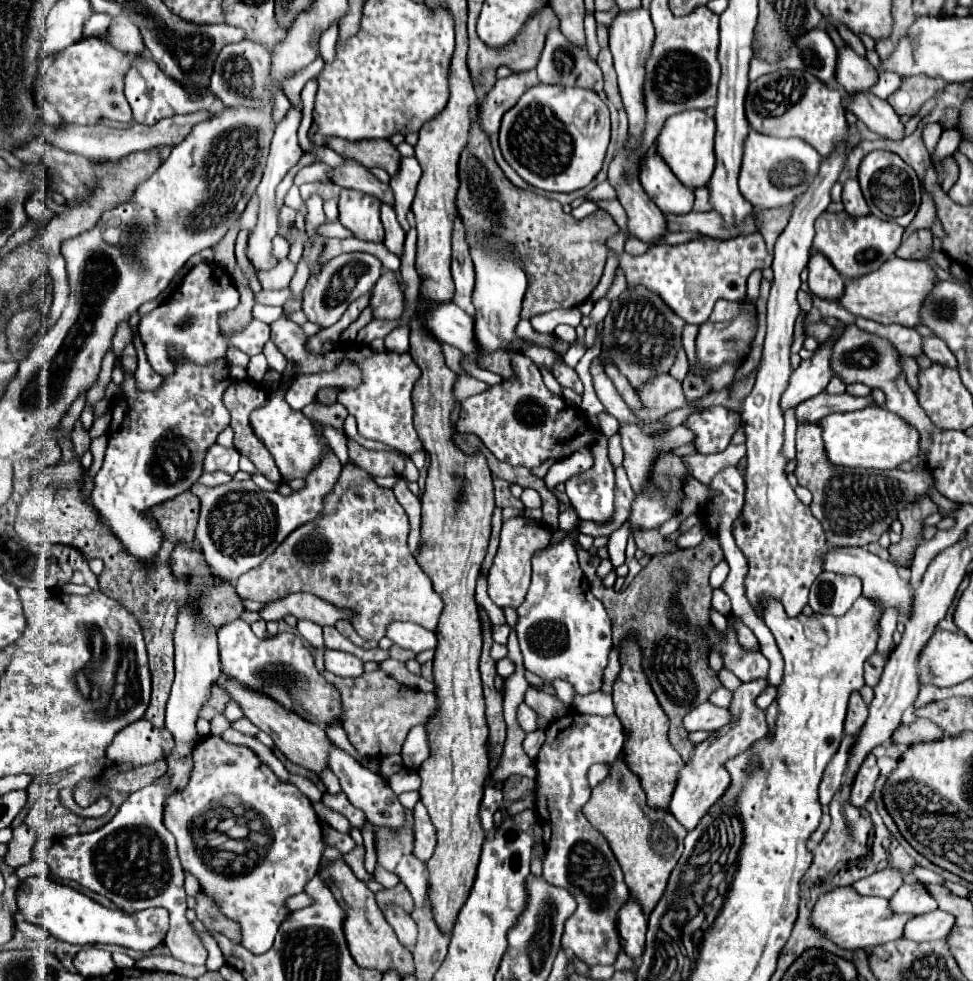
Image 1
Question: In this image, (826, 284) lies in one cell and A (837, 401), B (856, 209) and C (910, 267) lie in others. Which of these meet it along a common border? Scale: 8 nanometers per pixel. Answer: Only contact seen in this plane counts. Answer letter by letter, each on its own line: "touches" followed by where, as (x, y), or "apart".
A: apart
B: apart
C: touches (843, 291)

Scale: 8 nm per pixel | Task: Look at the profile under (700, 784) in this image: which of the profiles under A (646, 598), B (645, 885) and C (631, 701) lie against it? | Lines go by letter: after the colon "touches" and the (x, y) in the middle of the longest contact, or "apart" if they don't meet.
A: touches (692, 754)
B: touches (677, 820)
C: touches (675, 786)

